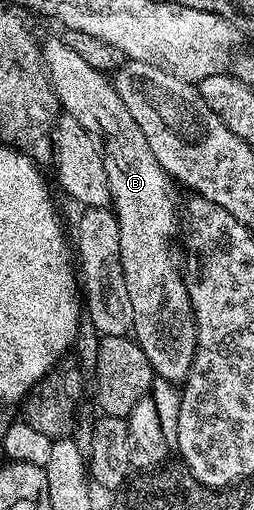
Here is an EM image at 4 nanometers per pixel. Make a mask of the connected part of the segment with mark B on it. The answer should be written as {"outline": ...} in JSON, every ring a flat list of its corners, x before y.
{"outline":[[60,36,43,43,42,57,44,73,48,76,59,109,74,116,74,120,78,120,78,124,82,124,82,128,86,128,86,132,95,136,100,143,100,153,104,156,106,168,106,184,112,197,110,209,120,225,122,276,126,280,126,296,130,296,131,333,134,340,146,352,146,360,150,360,153,375,159,381,161,378,164,382,183,383,196,355,196,314,192,311,186,274,180,271,180,254,172,247,176,242,176,233,182,230,182,198,180,202,173,179,169,178,162,164,158,164,154,152,150,152,150,144,146,144,142,128,134,124,134,116,130,116,126,104,122,104,122,96,118,96,112,87,109,75,105,71,90,68,90,64,86,64,78,52,66,48]]}

